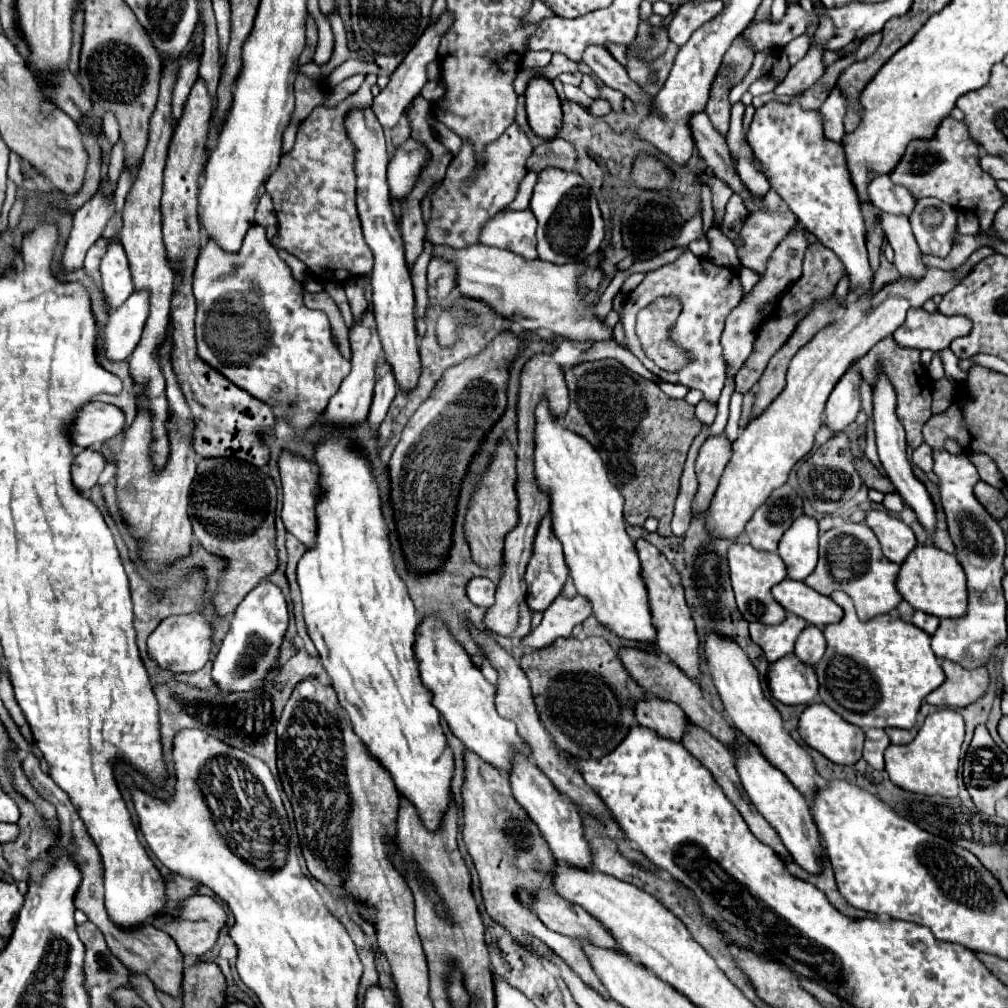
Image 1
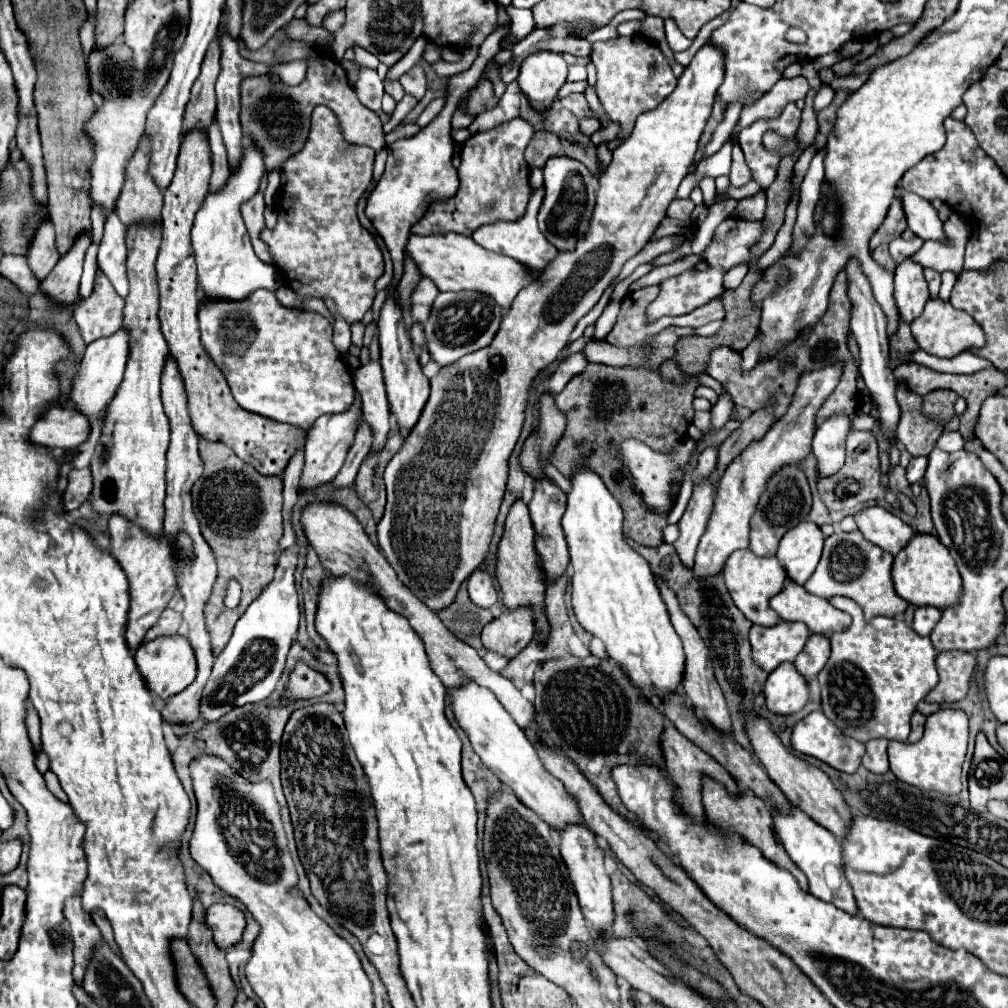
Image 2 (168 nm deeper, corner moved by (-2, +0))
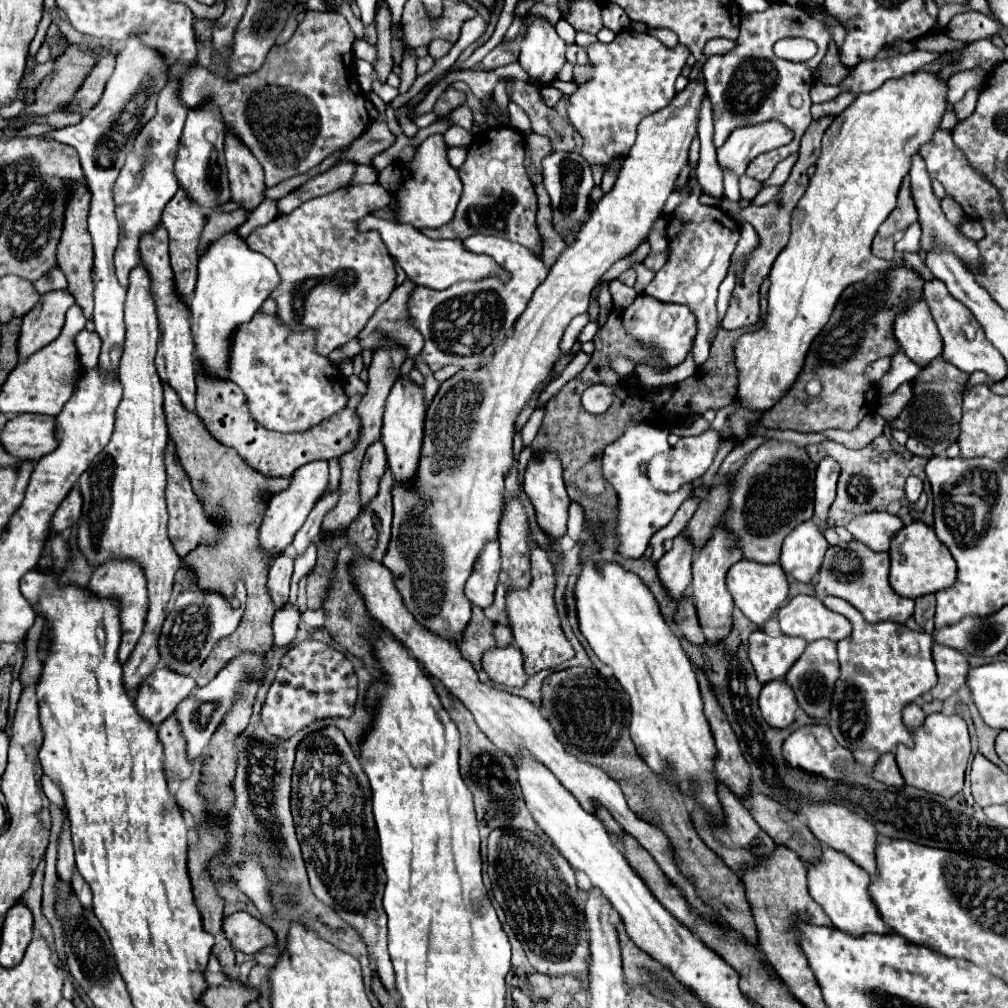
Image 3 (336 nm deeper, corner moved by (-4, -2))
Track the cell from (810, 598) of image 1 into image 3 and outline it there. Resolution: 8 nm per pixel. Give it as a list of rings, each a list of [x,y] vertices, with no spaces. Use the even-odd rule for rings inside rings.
[[[798,594],[778,610],[780,628],[788,636],[802,636],[806,642],[828,638],[838,642],[852,632],[852,624],[824,606],[816,596]]]

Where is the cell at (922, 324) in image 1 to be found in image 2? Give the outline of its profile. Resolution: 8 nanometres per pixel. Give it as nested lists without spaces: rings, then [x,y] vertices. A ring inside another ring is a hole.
[[[930,298],[922,316],[918,320],[914,320],[914,324],[910,326],[914,338],[918,340],[918,346],[932,354],[932,356],[940,356],[940,358],[954,358],[966,350],[978,350],[986,346],[986,336],[980,328],[978,322],[974,322],[974,318],[962,310],[956,310],[954,306],[950,306],[948,302],[940,300],[940,298]]]

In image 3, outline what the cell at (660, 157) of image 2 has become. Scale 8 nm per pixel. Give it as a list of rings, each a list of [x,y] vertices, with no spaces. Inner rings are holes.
[[[690,80],[688,86],[674,96],[674,100],[656,114],[644,118],[638,126],[638,138],[622,162],[618,178],[610,192],[606,192],[584,228],[578,232],[576,240],[566,244],[554,266],[550,268],[546,280],[534,290],[526,310],[514,322],[512,334],[506,338],[490,362],[484,362],[472,370],[462,368],[452,378],[440,384],[438,394],[428,406],[424,442],[420,452],[420,466],[416,478],[408,486],[394,486],[394,520],[392,538],[388,544],[388,554],[384,556],[384,566],[396,576],[396,588],[400,590],[408,610],[414,618],[428,630],[458,642],[468,620],[470,620],[470,600],[464,594],[464,584],[474,568],[476,556],[490,540],[498,540],[500,518],[506,502],[504,478],[514,464],[514,428],[518,414],[530,402],[536,388],[548,378],[556,360],[560,358],[560,340],[570,320],[584,314],[590,304],[590,292],[602,280],[606,270],[624,256],[630,256],[654,228],[660,218],[668,196],[672,194],[682,168],[688,166],[688,150],[696,134],[696,122],[700,116],[700,100],[706,98],[704,82]]]

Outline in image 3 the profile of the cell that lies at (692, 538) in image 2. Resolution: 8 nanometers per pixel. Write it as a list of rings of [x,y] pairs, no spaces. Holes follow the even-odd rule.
[[[678,534],[674,538],[672,550],[666,552],[658,562],[660,580],[672,598],[680,598],[690,586],[690,564],[692,564],[694,552],[696,550],[692,550],[692,546],[688,546],[688,542],[684,542],[684,538],[680,538]]]

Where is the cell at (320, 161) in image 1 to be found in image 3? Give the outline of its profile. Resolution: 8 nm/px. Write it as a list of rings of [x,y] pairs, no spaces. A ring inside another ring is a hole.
[[[350,184],[326,196],[312,198],[290,214],[276,216],[270,224],[254,228],[246,238],[246,244],[252,250],[262,252],[276,264],[276,270],[280,274],[280,284],[270,296],[278,302],[280,320],[284,324],[290,324],[292,330],[320,328],[316,340],[318,354],[328,356],[332,350],[344,346],[348,340],[358,336],[360,330],[366,326],[368,318],[372,318],[376,308],[384,304],[386,298],[396,288],[394,260],[384,248],[380,234],[376,234],[374,230],[372,232],[358,230],[360,218],[364,218],[366,214],[378,208],[386,208],[390,200],[392,196],[380,184]]]

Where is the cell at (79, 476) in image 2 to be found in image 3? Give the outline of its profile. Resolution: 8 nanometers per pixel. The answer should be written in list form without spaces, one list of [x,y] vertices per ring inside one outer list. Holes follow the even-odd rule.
[[[74,486],[52,518],[52,532],[58,532],[58,534],[64,532],[68,526],[78,522],[80,514],[82,514],[82,498],[80,498],[78,486]]]

